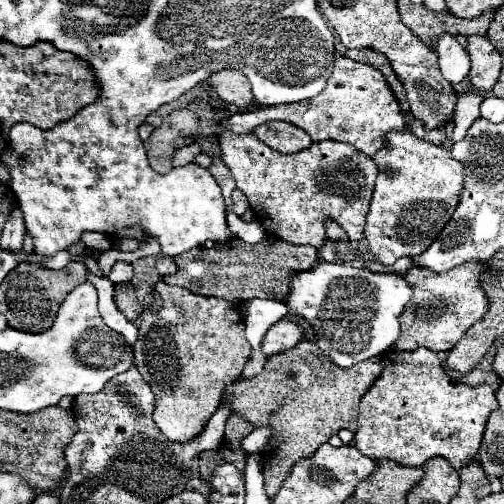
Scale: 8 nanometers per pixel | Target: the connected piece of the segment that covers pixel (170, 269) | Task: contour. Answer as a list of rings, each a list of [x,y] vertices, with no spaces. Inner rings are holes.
[[[159,256],[159,260],[157,260],[157,270],[159,270],[161,276],[165,276],[165,274],[175,274],[175,272],[177,272],[177,264],[173,262],[171,256]]]

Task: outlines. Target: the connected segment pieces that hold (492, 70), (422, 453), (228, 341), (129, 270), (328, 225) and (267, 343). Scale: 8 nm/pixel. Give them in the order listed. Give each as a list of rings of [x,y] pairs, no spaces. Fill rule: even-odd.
[[[469,36],[467,42],[467,52],[471,58],[471,70],[467,78],[475,90],[491,92],[499,80],[501,54],[485,36]]]
[[[417,348],[411,352],[389,350],[381,356],[381,362],[381,376],[373,382],[373,386],[363,394],[359,402],[359,428],[355,432],[355,446],[359,452],[373,460],[393,460],[399,466],[423,466],[429,458],[435,456],[449,460],[449,464],[457,470],[471,464],[483,440],[485,424],[489,416],[499,408],[495,390],[487,388],[485,384],[471,388],[461,382],[453,382],[445,374],[439,354],[429,348]]]
[[[157,282],[141,304],[143,304],[141,312],[143,320],[139,326],[139,338],[133,344],[133,352],[135,352],[137,370],[151,384],[151,390],[155,394],[153,420],[169,440],[179,444],[191,442],[205,430],[209,418],[215,414],[225,386],[241,378],[245,362],[249,360],[251,346],[243,334],[245,330],[243,314],[239,312],[237,304],[231,304],[221,298],[199,296],[185,288],[169,286],[165,282]],[[155,298],[161,298],[159,312],[151,310]]]
[[[115,262],[109,280],[111,282],[129,282],[133,278],[133,266],[129,262]]]
[[[331,218],[325,220],[325,230],[327,230],[327,238],[333,240],[333,242],[343,242],[343,244],[349,244],[349,236],[345,234],[345,230]]]
[[[283,318],[267,330],[267,334],[261,342],[261,352],[265,354],[265,358],[271,358],[271,356],[281,354],[281,352],[293,348],[295,344],[299,344],[301,338],[303,338],[303,328],[287,318]]]

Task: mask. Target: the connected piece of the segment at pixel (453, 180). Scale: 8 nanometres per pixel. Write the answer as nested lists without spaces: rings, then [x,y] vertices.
[[[411,130],[403,132],[387,132],[387,140],[383,148],[373,156],[373,162],[379,168],[377,182],[375,182],[375,192],[373,200],[369,206],[367,214],[367,224],[365,224],[365,240],[369,244],[371,254],[375,256],[377,262],[391,266],[395,260],[403,256],[419,256],[423,254],[431,242],[439,236],[447,220],[455,212],[455,204],[459,202],[459,192],[463,188],[463,164],[459,164],[449,148],[435,146],[431,142],[425,142],[417,136],[411,134]]]

